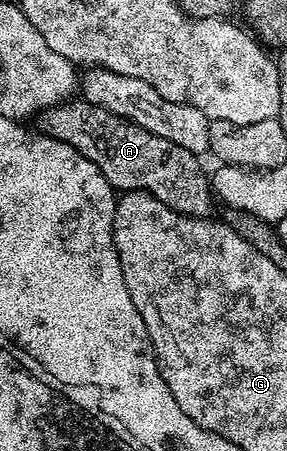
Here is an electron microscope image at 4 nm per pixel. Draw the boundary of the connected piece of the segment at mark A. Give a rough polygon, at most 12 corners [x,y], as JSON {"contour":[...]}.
{"contour":[[85,99],[45,132],[92,159],[115,191],[189,217],[216,206],[199,154]]}

